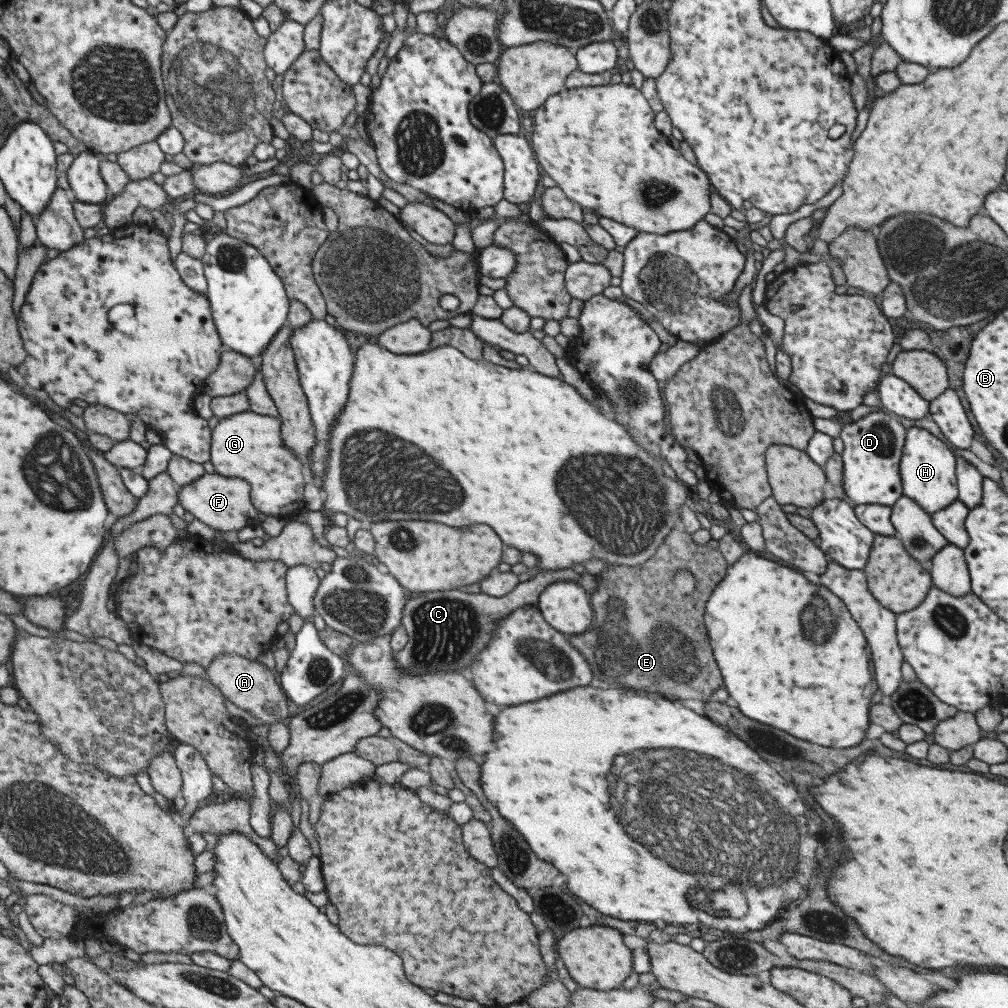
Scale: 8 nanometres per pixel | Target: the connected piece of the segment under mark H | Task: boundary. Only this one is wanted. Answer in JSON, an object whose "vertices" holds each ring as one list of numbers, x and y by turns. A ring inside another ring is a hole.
{"vertices":[[909,427,906,430,899,463,902,494,913,499,929,514,951,504,958,495,955,463,954,454,940,439,923,428]]}

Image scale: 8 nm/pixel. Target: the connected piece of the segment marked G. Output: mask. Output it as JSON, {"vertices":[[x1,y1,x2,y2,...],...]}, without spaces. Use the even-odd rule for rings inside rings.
{"vertices":[[239,412,219,420,210,430,210,462,221,476,241,478,251,486,251,504,265,515,288,519,305,507,303,501,302,464,283,446,278,417]]}

